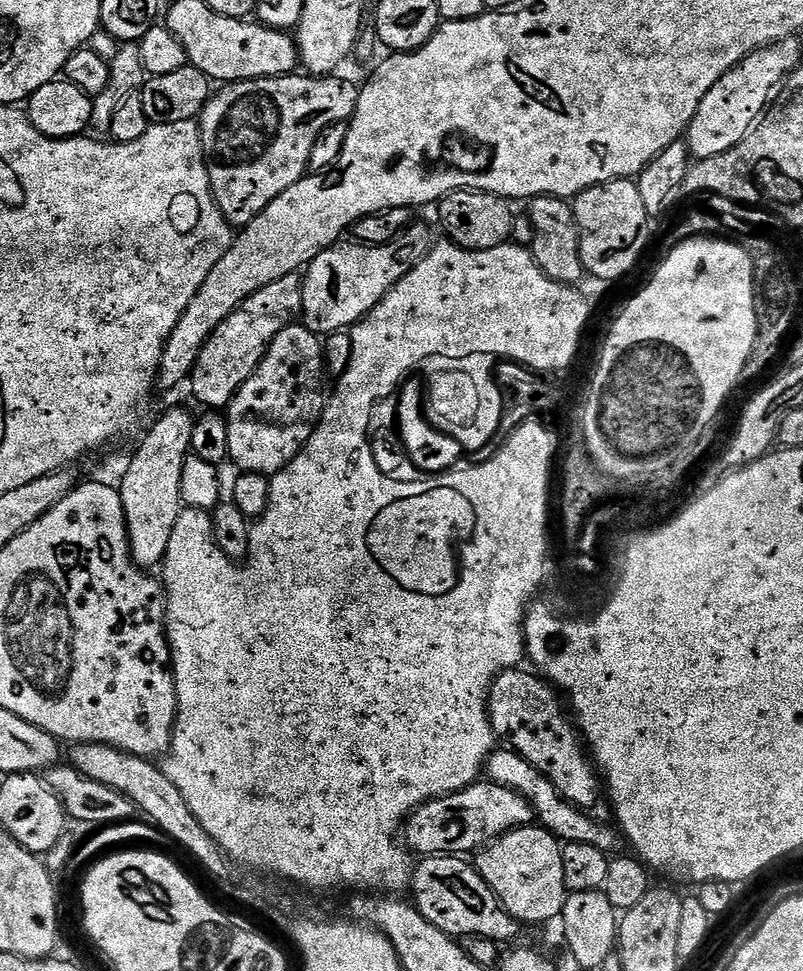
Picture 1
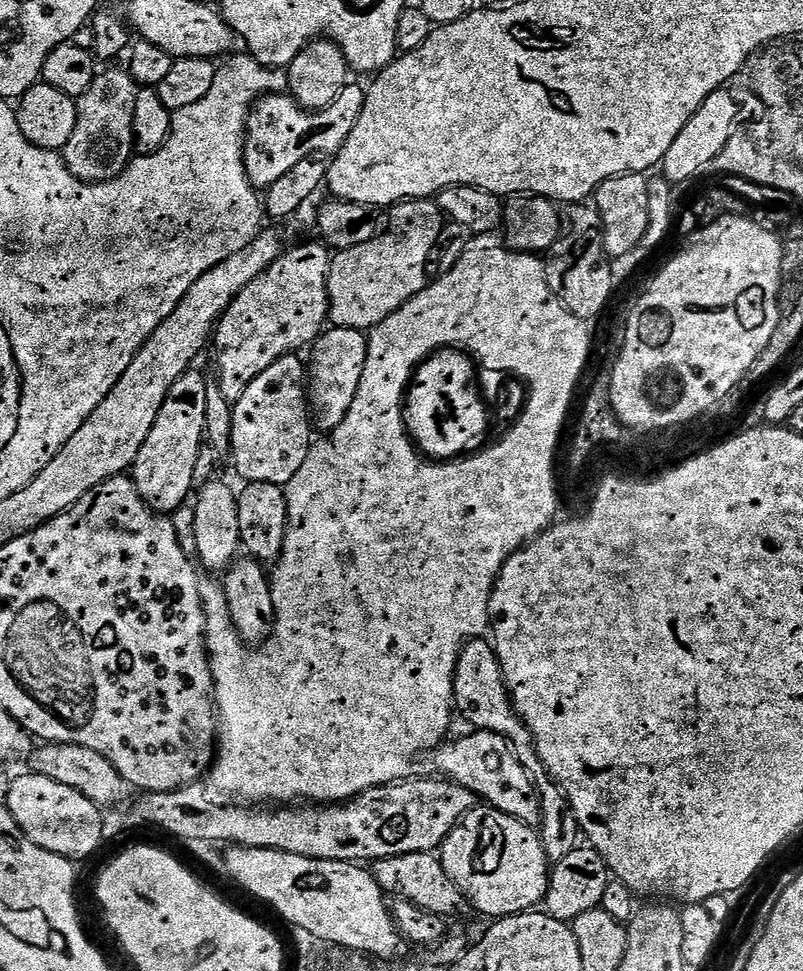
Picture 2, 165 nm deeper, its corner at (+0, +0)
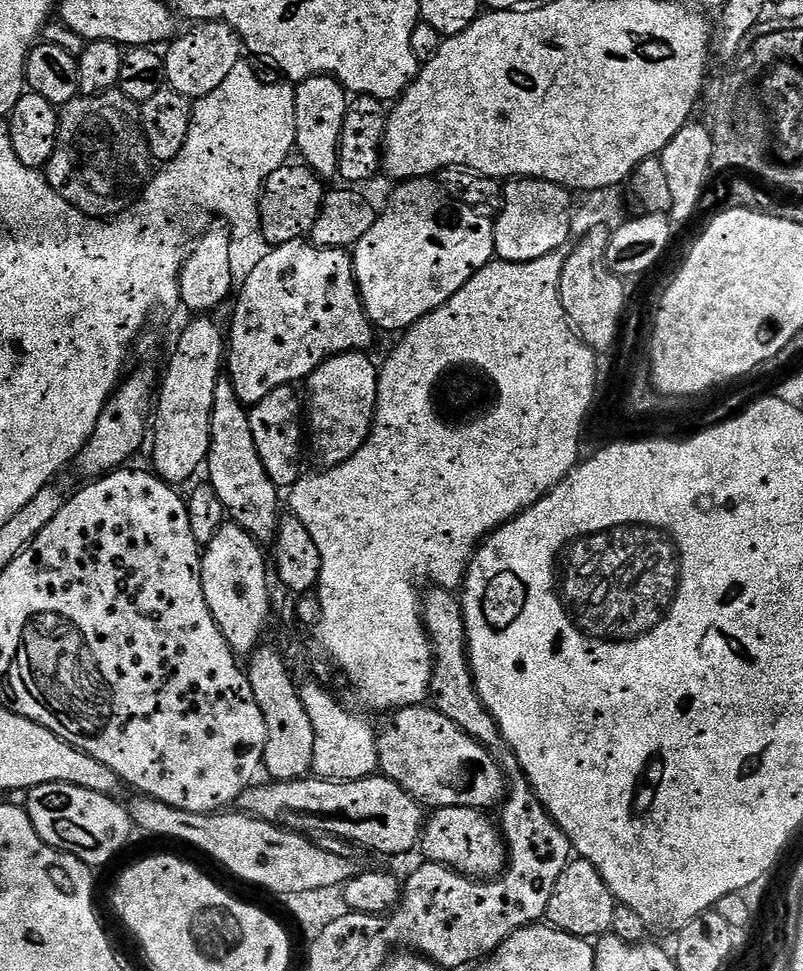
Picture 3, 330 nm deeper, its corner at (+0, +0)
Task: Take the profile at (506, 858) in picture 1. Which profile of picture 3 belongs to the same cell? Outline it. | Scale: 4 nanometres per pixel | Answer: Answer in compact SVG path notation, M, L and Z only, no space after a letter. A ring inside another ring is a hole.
M437 808L427 817L418 841L419 851L424 851L423 859L471 876L474 880L491 880L504 871L508 862L508 850L497 821L478 808Z

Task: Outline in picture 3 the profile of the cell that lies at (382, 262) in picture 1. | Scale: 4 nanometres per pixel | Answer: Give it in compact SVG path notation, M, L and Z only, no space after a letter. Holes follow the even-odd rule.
M421 178L418 180L410 180L400 182L395 185L396 189L392 192L392 197L388 200L388 205L383 209L379 209L374 226L370 226L370 230L366 230L366 234L362 234L362 238L354 245L354 251L351 253L352 269L356 271L356 285L360 291L360 301L366 310L369 322L377 329L380 328L384 332L403 333L405 330L417 324L419 320L426 314L430 314L434 310L438 310L446 302L450 302L450 298L454 298L454 294L458 294L458 290L462 290L462 286L466 286L466 282L470 282L470 278L474 278L474 274L478 274L478 270L482 270L487 264L492 263L495 255L495 228L493 217L488 217L487 211L480 208L472 208L469 204L459 204L457 200L451 200L447 194L441 192L439 187L431 179Z

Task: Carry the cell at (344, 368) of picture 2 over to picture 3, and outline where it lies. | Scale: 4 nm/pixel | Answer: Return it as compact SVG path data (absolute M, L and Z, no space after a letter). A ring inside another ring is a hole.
M357 350L355 352L340 352L336 356L330 357L329 360L323 360L317 368L312 371L312 375L308 377L306 381L306 387L308 387L308 396L306 392L306 400L312 403L312 428L316 431L316 444L324 451L324 456L328 459L329 465L339 464L341 460L348 459L349 456L353 456L362 445L366 442L369 432L372 431L372 422L376 418L376 399L378 398L378 382L380 381L380 373L378 371L378 364L368 357L369 353L364 350Z

